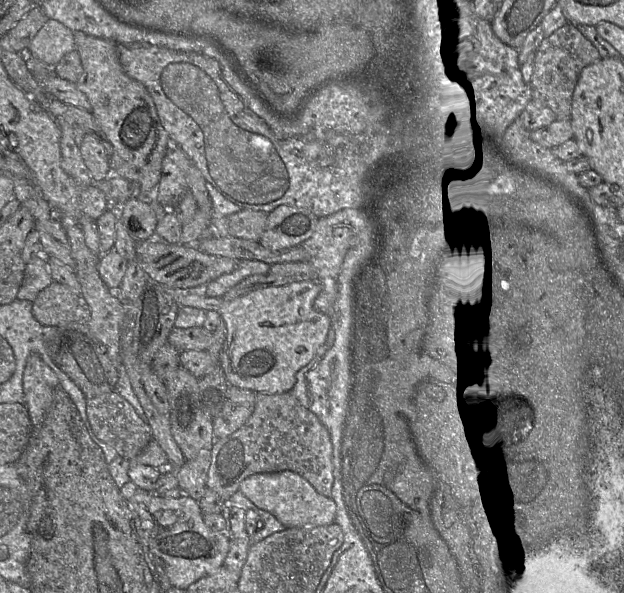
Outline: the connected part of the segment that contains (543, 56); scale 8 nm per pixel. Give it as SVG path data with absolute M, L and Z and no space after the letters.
M566 24L541 41L533 60L531 77L532 99L549 107L557 119L570 119L572 96L579 74L587 65L598 62L601 55L597 48L578 30Z

